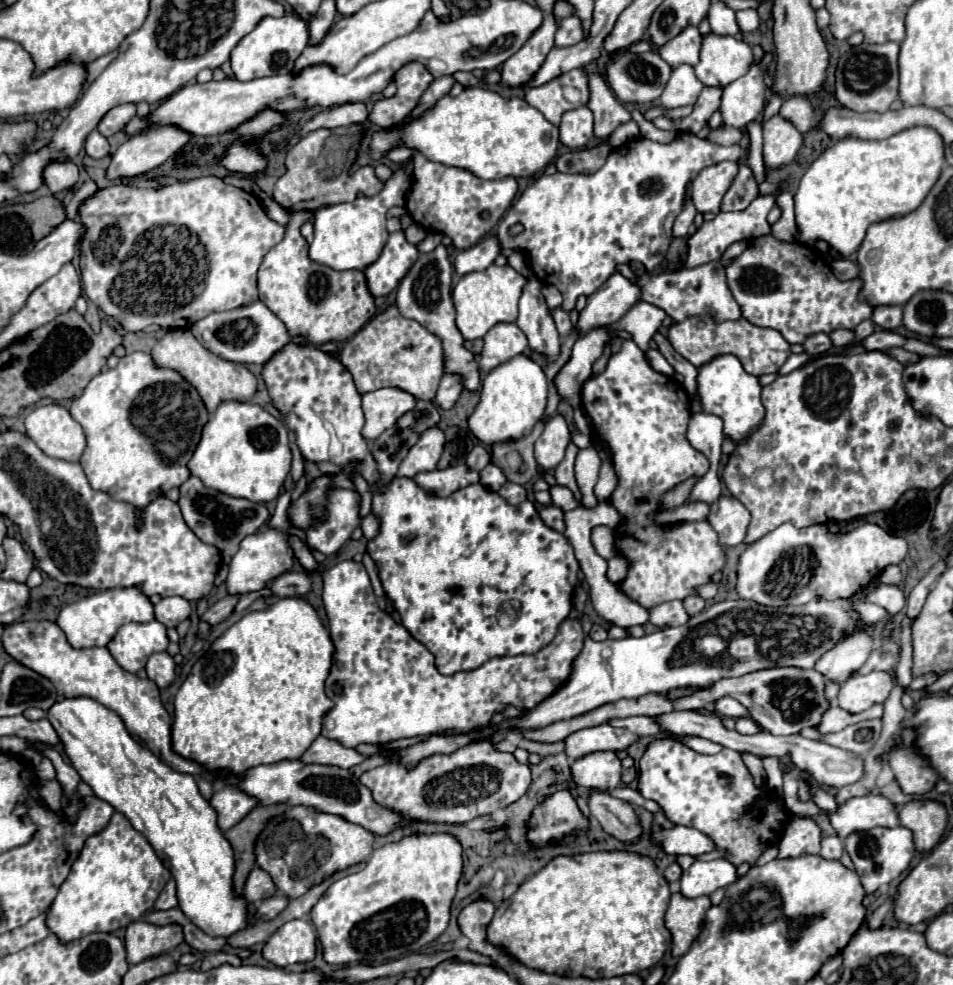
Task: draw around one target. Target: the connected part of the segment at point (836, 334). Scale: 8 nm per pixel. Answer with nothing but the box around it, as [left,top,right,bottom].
[828,330,854,346]

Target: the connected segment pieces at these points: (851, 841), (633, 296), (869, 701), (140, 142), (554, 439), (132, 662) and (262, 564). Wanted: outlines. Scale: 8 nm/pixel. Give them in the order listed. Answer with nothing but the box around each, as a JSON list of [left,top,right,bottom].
[[844,826,914,896],[576,272,640,334],[838,672,894,712],[108,124,192,178],[534,414,570,470],[108,620,170,674],[226,526,294,596]]

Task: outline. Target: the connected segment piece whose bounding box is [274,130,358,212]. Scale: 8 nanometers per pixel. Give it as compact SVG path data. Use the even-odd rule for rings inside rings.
M316 130L310 136L302 138L300 144L294 146L286 154L286 172L282 178L278 178L278 182L274 186L274 200L282 208L286 208L290 212L298 212L298 210L312 210L314 212L322 206L330 206L330 204L338 204L338 202L354 202L354 196L358 196L358 190L348 182L348 176L324 180L318 176L314 166L306 166L306 164L310 164L310 148L322 148L328 134L330 134L330 130Z

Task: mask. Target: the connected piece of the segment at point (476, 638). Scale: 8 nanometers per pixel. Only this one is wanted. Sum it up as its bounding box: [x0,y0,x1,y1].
[368,478,578,676]

